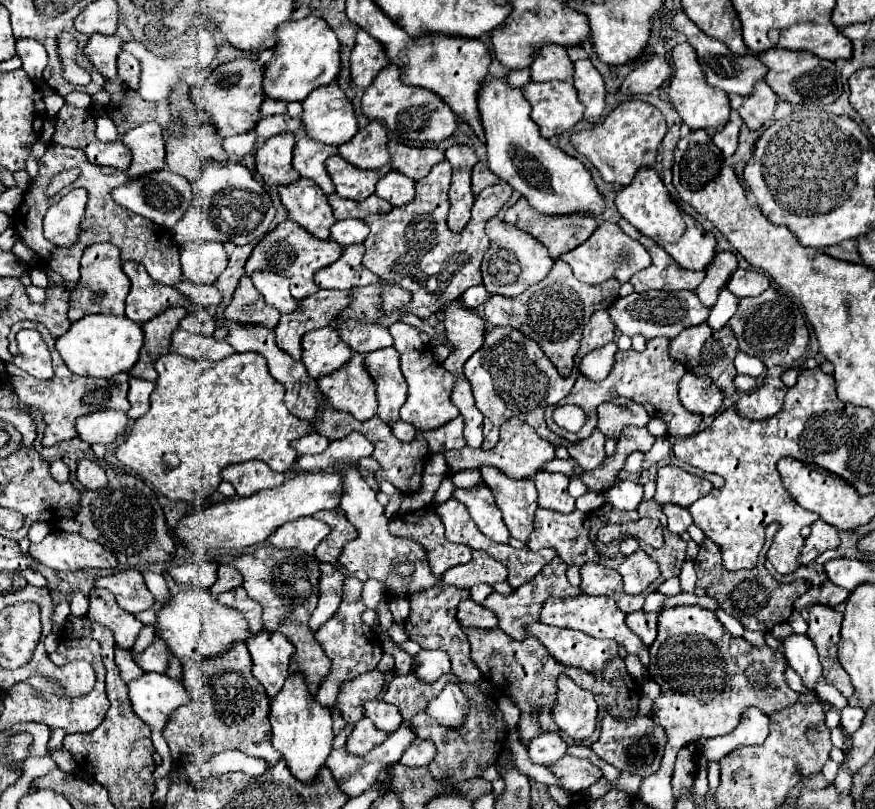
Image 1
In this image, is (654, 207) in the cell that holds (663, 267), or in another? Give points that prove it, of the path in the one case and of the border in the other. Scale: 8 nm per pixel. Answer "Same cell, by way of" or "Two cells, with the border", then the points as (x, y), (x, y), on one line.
Two cells, with the border (622, 219), (627, 220), (644, 236), (649, 236), (654, 242), (657, 242), (672, 256), (681, 269), (704, 271)

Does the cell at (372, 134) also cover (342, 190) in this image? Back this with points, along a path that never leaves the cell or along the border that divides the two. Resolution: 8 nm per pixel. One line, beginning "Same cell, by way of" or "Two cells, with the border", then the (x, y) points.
Two cells, with the border (339, 153), (344, 160), (364, 170), (379, 170), (391, 164)

